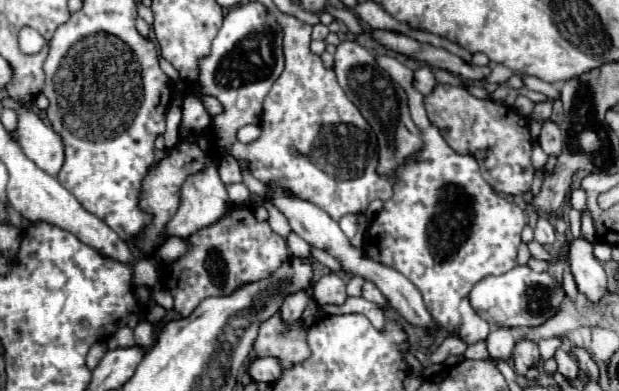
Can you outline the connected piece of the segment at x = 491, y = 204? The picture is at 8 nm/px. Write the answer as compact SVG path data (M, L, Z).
M377 56L377 64L389 76L401 84L409 96L409 110L413 122L419 126L423 132L425 146L419 150L413 158L407 160L397 170L399 180L393 184L393 196L383 204L383 210L371 218L365 238L363 238L363 252L371 260L377 260L379 264L389 264L403 276L407 276L423 294L423 300L427 308L431 310L431 316L451 334L461 336L467 344L475 344L483 340L483 326L489 326L485 320L477 316L477 312L469 304L469 292L475 282L489 274L501 274L509 272L509 268L517 266L517 248L521 244L521 230L525 226L525 214L523 210L509 202L505 196L497 194L481 176L479 164L475 162L473 156L461 156L453 152L439 130L429 122L425 106L423 106L423 96L413 88L413 70L403 66L391 56Z

